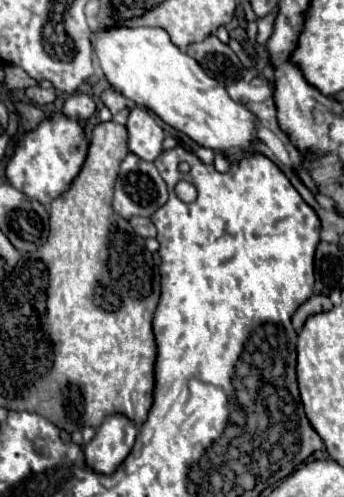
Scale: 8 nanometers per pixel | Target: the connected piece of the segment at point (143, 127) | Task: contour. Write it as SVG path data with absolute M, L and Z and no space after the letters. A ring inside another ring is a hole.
M134 107L128 117L128 149L144 161L154 161L162 153L164 131L154 121L152 113L142 107Z

